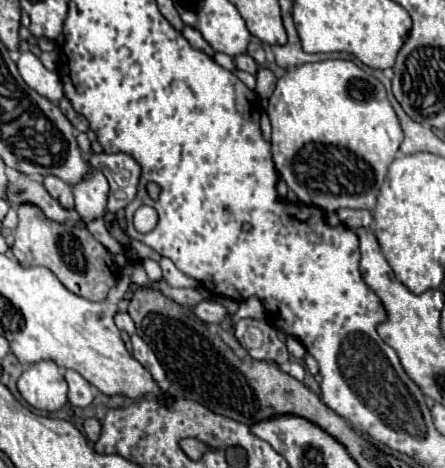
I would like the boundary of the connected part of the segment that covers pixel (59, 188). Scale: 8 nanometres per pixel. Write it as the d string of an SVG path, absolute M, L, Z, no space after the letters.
M47 175L45 179L43 179L43 187L49 191L49 195L53 197L53 199L57 199L65 209L73 209L73 195L71 195L71 187L65 183L65 181L61 181L59 177L55 177L55 175Z

